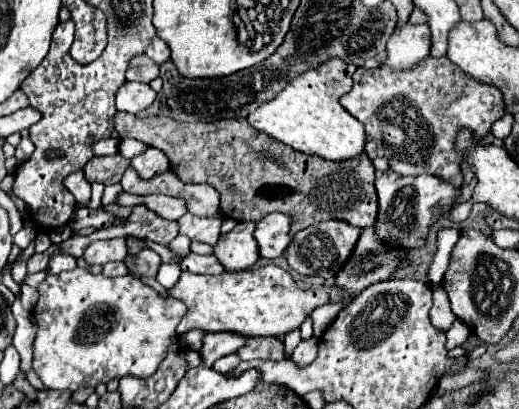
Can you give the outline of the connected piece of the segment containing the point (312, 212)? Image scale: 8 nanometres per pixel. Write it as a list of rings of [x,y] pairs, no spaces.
[[[117,112],[115,130],[123,138],[143,140],[143,144],[159,148],[169,158],[171,170],[185,184],[209,184],[221,194],[221,216],[233,218],[237,222],[259,222],[269,212],[283,212],[293,218],[293,234],[325,220],[343,220],[357,228],[369,228],[377,218],[377,194],[375,194],[375,168],[373,162],[363,154],[345,162],[327,162],[317,156],[301,154],[259,130],[253,130],[245,118],[235,120],[215,120],[215,122],[197,122],[185,124],[175,122],[165,116],[147,116],[137,118],[135,114]]]

